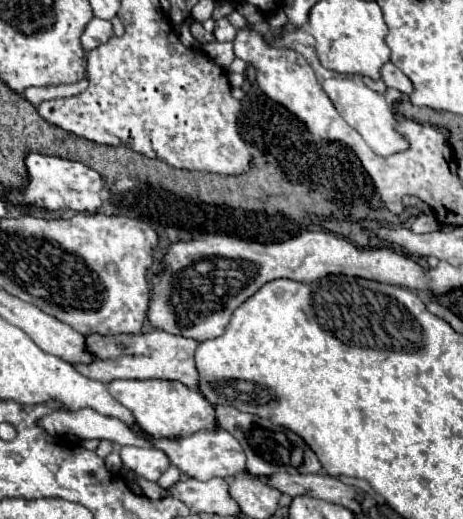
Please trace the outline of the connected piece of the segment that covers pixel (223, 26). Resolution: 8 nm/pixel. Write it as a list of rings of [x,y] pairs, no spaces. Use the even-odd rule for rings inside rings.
[[[219,18],[219,20],[215,22],[213,34],[215,34],[215,38],[217,38],[219,42],[231,42],[231,40],[235,38],[237,30],[235,30],[235,26],[233,26],[227,18]]]

